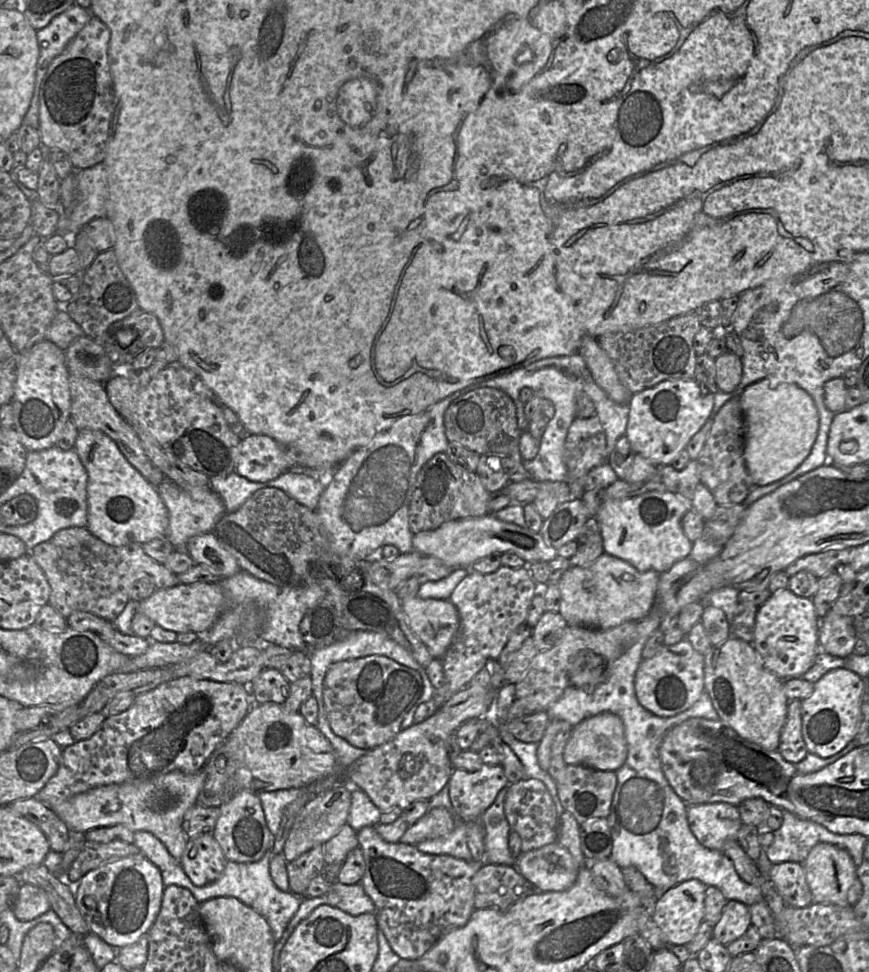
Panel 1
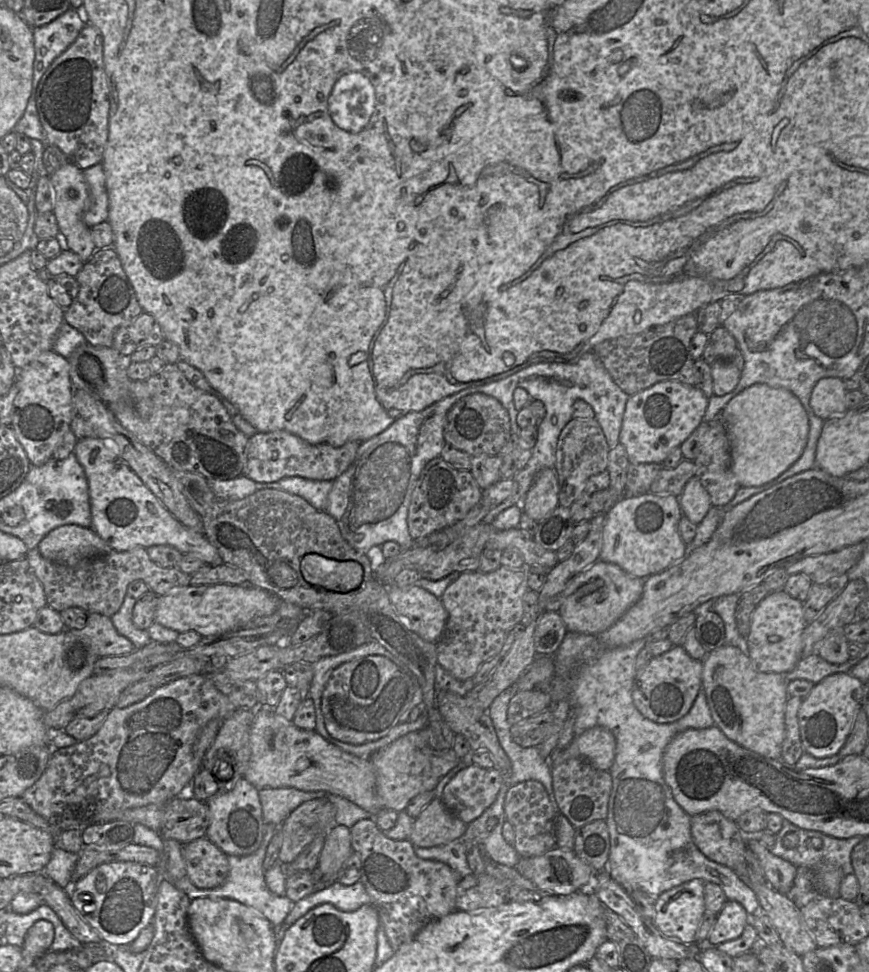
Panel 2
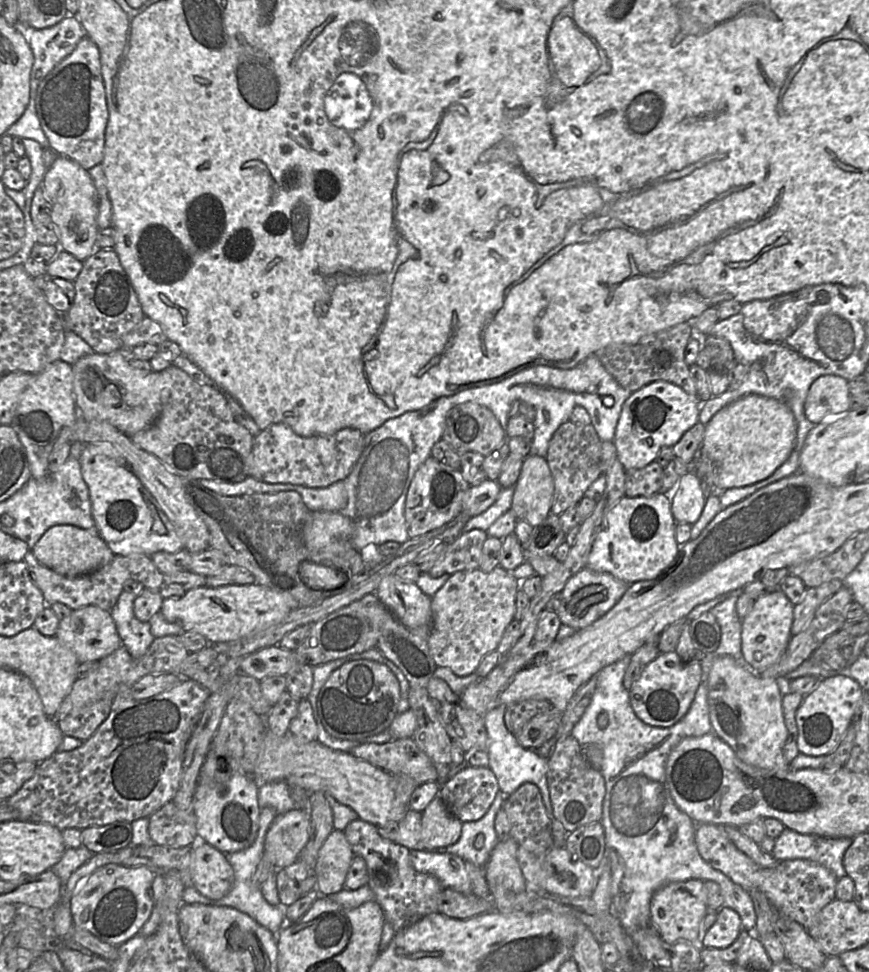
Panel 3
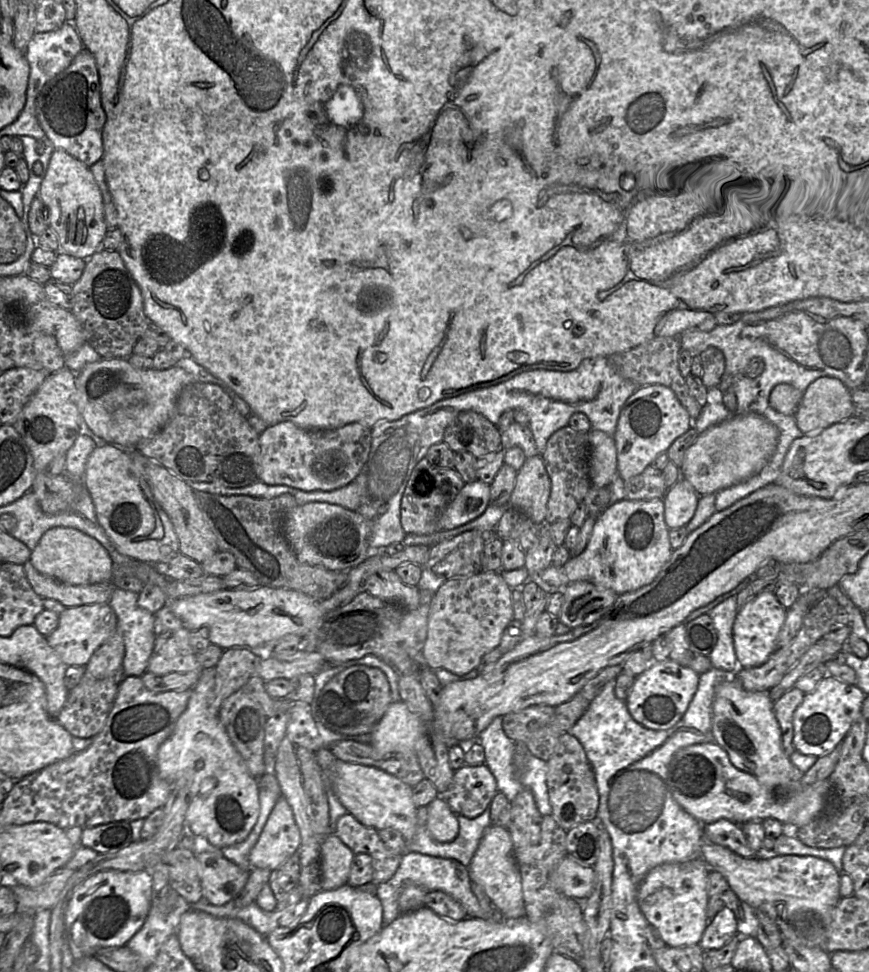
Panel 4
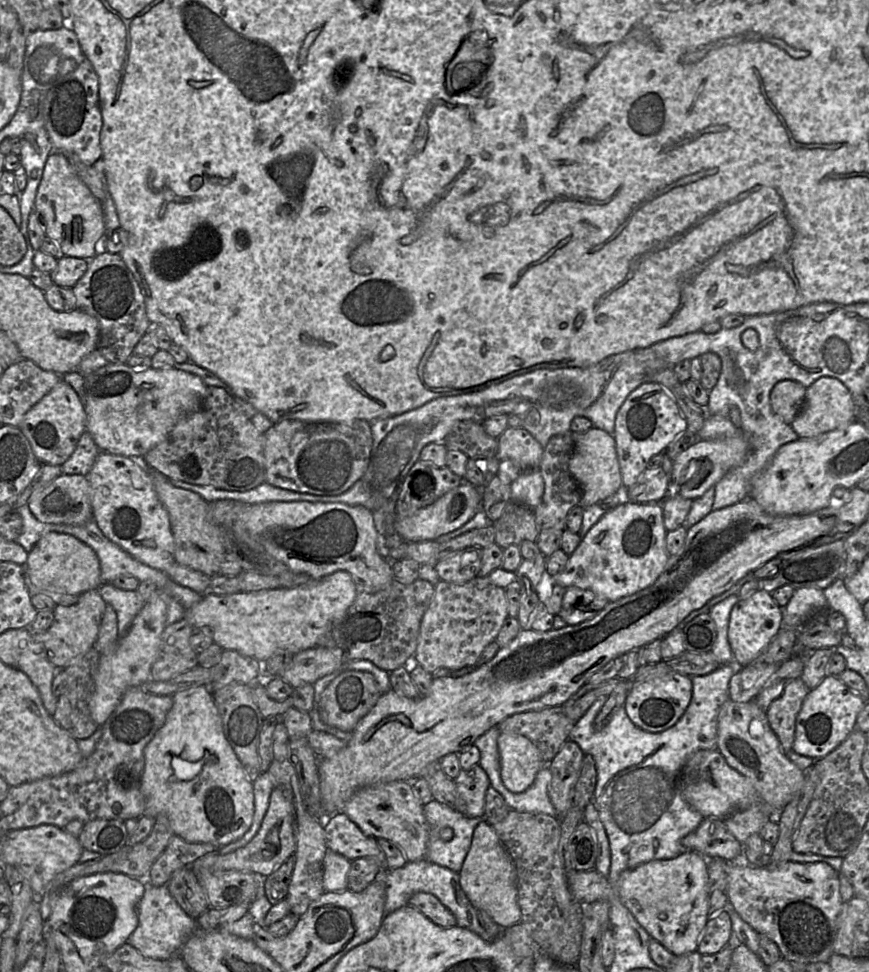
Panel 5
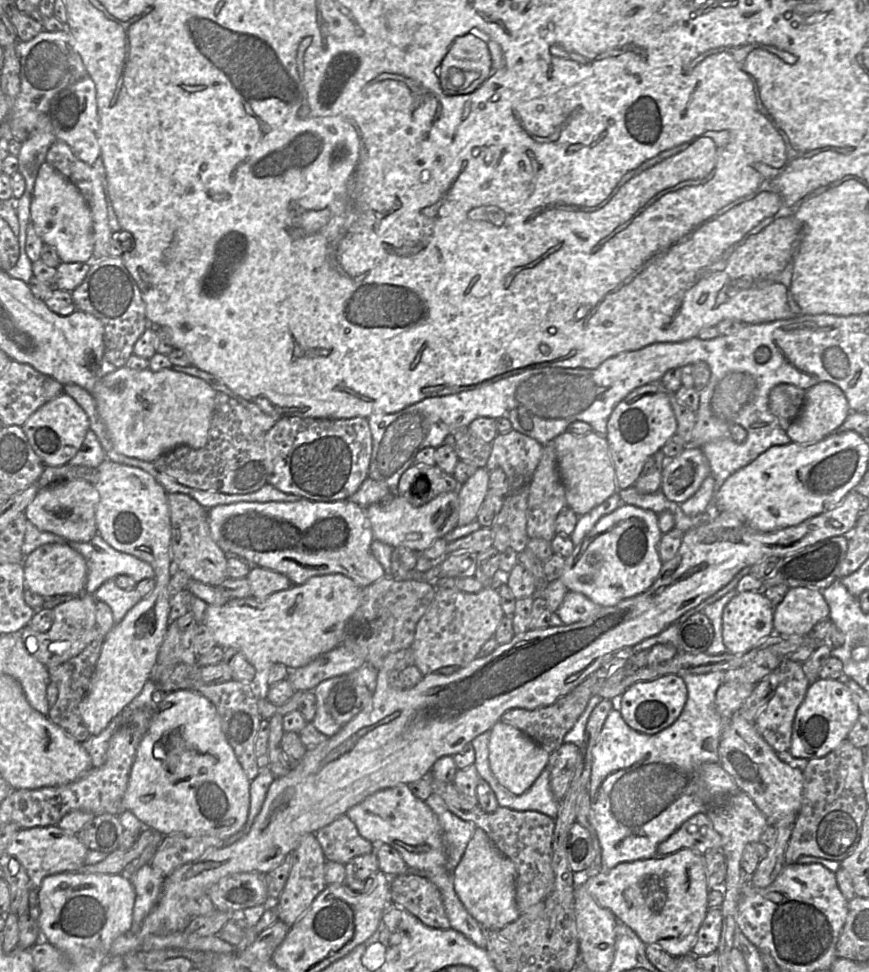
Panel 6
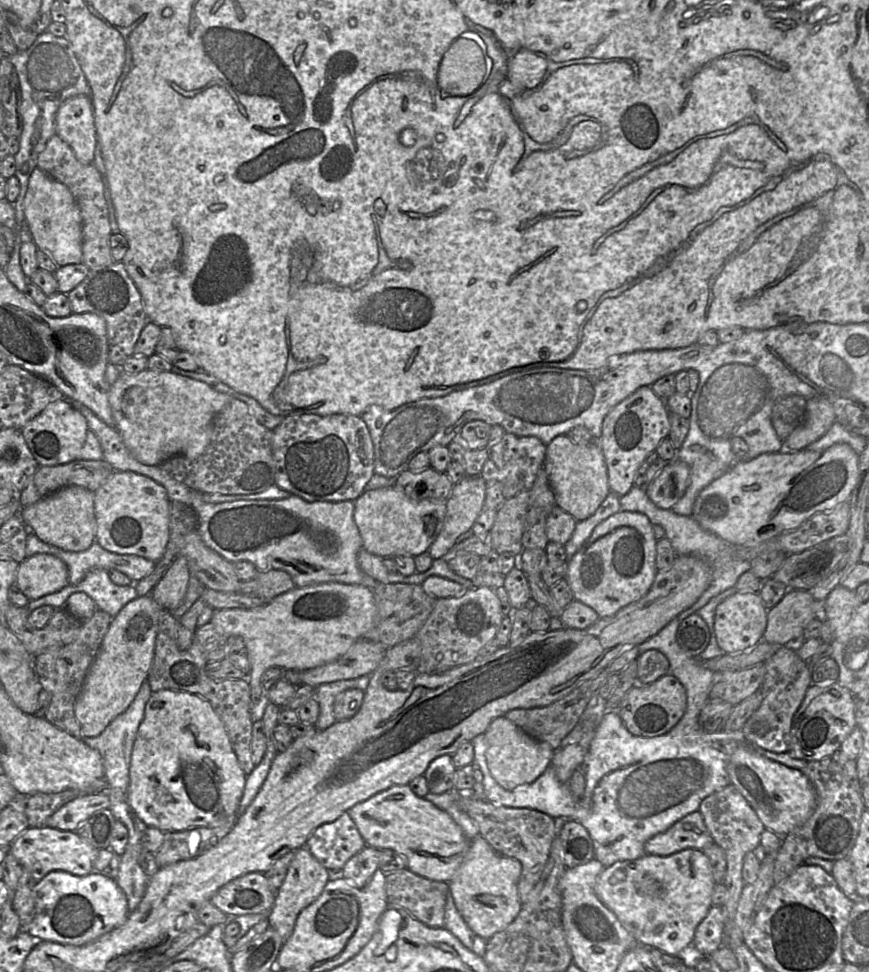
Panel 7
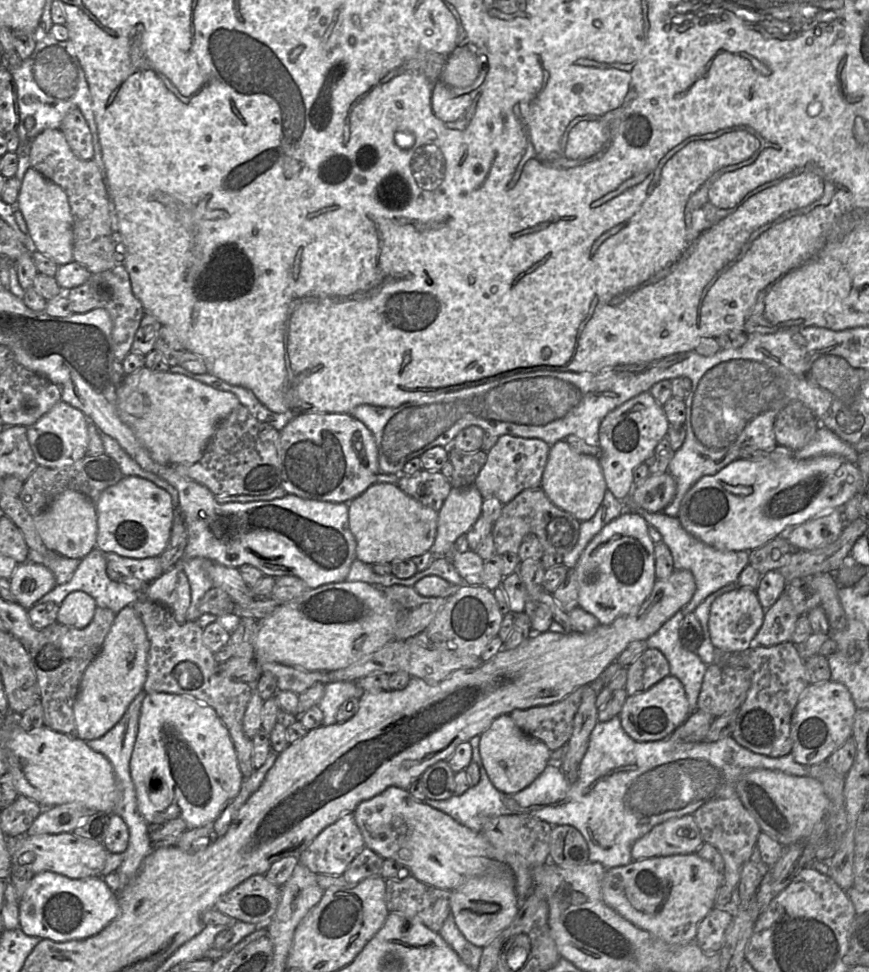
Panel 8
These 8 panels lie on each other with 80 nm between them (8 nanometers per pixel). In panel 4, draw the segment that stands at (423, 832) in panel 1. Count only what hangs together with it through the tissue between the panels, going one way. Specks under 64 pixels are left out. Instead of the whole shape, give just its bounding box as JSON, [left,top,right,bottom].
[426,796,458,843]

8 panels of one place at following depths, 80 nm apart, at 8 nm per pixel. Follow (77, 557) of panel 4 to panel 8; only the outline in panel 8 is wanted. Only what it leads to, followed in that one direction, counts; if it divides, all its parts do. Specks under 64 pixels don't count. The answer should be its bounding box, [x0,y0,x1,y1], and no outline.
[9,560,57,610]

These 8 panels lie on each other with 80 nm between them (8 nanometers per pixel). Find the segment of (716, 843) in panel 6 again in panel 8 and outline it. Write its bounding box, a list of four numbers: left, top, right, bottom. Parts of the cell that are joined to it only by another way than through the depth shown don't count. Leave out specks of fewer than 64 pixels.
[633,814,704,861]

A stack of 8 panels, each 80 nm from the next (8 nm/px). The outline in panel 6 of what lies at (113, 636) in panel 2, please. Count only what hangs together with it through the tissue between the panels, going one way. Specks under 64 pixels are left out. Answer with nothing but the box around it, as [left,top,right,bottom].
[20,593,96,668]

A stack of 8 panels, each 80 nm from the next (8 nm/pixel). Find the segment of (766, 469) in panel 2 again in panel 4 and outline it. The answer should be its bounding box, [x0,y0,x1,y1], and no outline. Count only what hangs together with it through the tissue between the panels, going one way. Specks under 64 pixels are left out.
[681,413,778,496]

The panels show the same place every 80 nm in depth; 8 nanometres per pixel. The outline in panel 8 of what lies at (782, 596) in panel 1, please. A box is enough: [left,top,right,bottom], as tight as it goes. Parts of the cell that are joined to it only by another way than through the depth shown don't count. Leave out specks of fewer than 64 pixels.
[708,587,765,653]

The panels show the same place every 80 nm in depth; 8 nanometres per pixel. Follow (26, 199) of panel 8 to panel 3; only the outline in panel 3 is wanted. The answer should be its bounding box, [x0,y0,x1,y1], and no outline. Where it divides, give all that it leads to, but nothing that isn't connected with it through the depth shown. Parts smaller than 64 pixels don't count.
[42,155,99,261]

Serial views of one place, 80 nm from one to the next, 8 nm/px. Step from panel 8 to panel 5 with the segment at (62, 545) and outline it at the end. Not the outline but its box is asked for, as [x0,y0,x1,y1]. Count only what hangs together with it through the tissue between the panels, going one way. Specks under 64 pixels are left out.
[27,474,93,525]

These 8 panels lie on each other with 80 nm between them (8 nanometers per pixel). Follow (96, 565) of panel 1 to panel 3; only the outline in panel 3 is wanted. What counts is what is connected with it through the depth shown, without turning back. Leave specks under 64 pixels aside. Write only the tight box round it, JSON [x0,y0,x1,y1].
[24,549,206,612]

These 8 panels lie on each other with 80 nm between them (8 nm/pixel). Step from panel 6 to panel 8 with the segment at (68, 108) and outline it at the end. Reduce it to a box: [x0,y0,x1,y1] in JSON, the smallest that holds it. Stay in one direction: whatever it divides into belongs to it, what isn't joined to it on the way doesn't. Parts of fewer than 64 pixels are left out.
[59,109,93,161]

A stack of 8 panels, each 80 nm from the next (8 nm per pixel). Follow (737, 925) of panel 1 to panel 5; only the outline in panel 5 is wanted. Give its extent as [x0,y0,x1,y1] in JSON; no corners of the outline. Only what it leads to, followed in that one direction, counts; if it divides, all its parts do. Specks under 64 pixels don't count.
[696,909,732,955]

